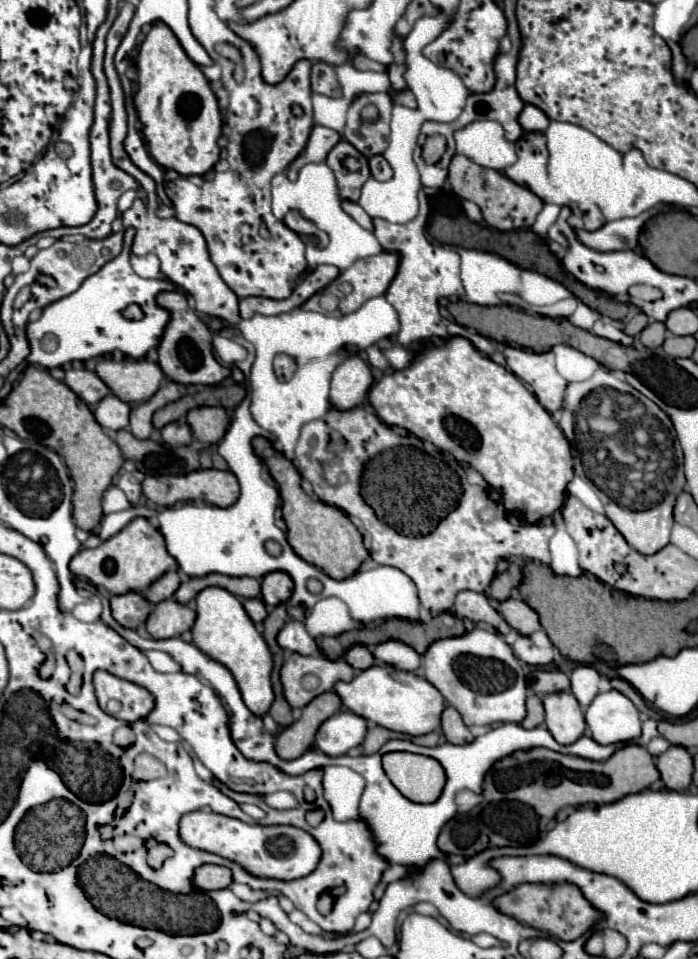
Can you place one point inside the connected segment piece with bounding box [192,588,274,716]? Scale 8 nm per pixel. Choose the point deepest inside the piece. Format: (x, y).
(223, 631)

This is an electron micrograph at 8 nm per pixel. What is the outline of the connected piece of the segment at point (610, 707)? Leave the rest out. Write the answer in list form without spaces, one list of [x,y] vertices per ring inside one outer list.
[[[618,690],[598,694],[586,708],[586,724],[600,744],[636,740],[642,734],[636,706]]]

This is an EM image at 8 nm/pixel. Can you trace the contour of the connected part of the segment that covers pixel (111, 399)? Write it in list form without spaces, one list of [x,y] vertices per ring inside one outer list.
[[[108,394],[106,398],[102,398],[94,410],[96,422],[108,430],[128,428],[128,416],[130,416],[130,406],[120,398],[116,398],[114,394]]]

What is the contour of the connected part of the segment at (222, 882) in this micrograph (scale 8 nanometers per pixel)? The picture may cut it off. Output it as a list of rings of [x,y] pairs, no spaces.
[[[204,864],[194,870],[192,884],[200,890],[222,890],[232,884],[232,872],[224,866]]]

